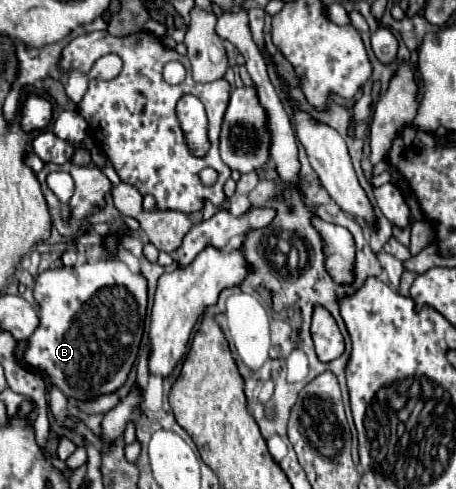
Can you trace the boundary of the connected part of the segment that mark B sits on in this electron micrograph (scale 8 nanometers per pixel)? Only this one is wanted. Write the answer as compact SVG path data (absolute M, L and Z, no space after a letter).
M119 258L47 270L37 276L33 296L39 302L41 324L29 338L29 348L23 354L23 362L27 366L45 372L45 376L57 384L67 398L73 396L77 400L91 400L97 394L115 392L125 384L137 358L145 324L147 280L141 272L131 272L129 266Z

